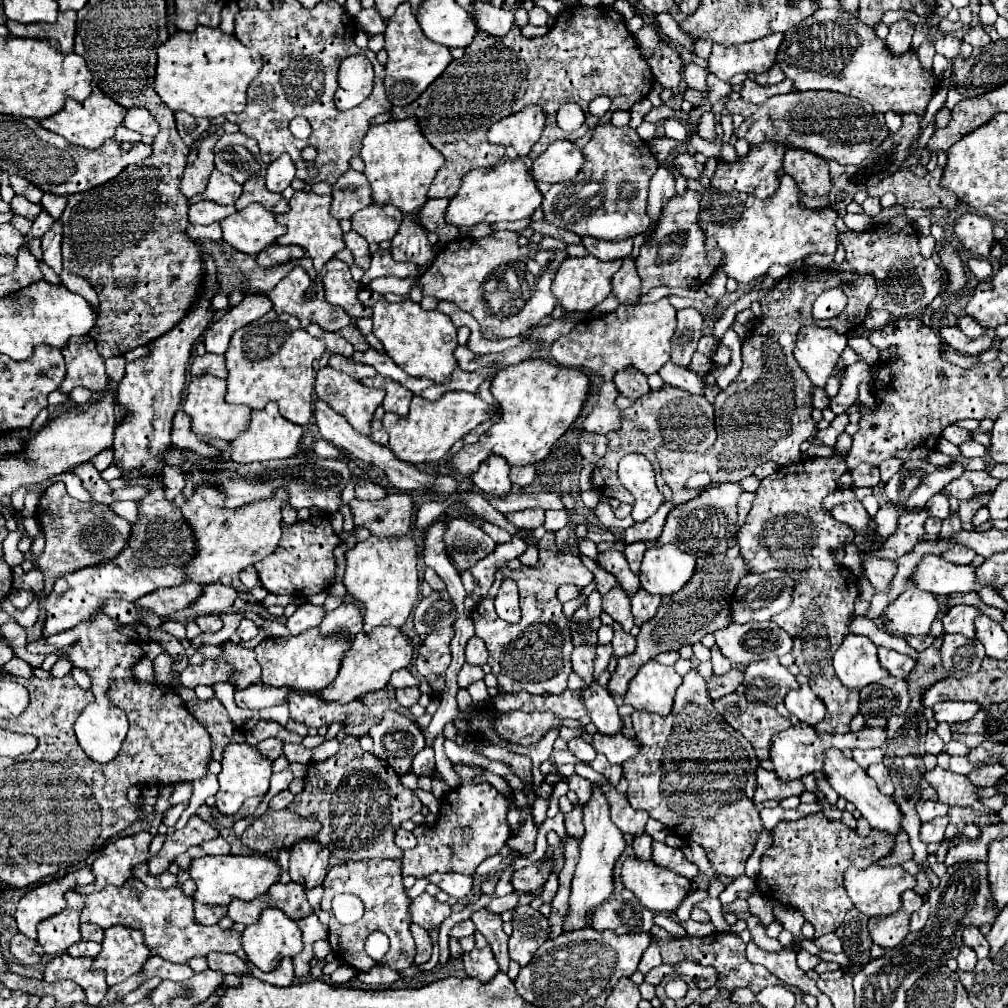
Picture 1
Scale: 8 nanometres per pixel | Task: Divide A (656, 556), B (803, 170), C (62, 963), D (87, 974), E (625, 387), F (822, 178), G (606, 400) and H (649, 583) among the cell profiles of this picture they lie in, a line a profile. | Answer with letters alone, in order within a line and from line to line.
A H
B F
C D
E
G

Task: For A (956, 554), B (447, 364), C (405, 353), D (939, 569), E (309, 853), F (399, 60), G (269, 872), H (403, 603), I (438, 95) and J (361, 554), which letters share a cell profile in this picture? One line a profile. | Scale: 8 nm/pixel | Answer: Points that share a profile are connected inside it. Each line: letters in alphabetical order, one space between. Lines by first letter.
A
B C
D
E
F
G
H J
I

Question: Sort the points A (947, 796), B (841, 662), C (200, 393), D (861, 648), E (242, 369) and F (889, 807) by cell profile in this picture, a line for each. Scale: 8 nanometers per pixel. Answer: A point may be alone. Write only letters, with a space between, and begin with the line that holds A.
A
B D
C
E
F

